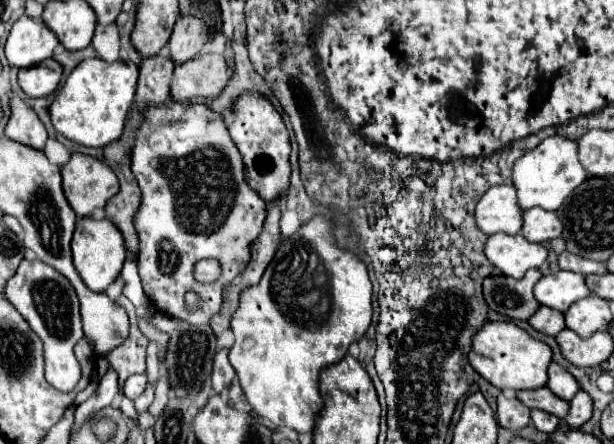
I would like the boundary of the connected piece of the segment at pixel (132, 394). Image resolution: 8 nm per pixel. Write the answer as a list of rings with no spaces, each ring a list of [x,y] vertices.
[[[132,375],[132,377],[128,377],[126,383],[124,383],[124,395],[126,395],[128,399],[132,399],[132,401],[138,399],[138,397],[142,395],[146,383],[148,383],[146,375]]]

